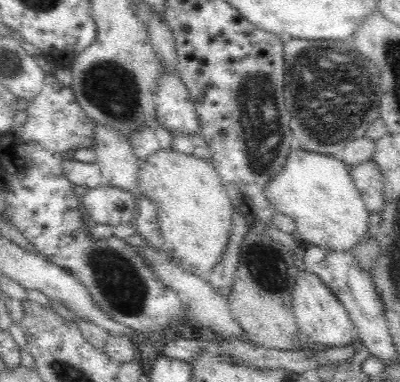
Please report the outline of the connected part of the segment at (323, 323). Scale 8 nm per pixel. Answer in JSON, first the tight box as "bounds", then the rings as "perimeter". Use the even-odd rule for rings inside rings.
{"bounds":[292,270,355,348],"perimeter":[[[308,270],[298,271],[298,277],[296,277],[294,289],[292,289],[292,297],[293,315],[299,331],[304,333],[307,339],[324,344],[326,348],[352,344],[355,330],[352,320],[338,297],[328,289],[327,285],[322,283],[315,273],[310,273]]]}

